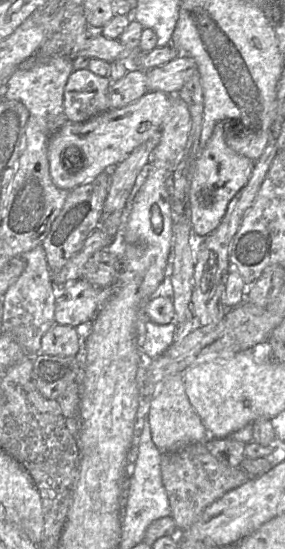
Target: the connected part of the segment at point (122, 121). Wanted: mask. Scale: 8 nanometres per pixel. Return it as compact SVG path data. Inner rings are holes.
M162 91L147 92L127 106L105 111L85 122L67 120L52 135L48 143L47 155L50 176L54 185L60 189L71 191L93 180L99 174L110 171L141 144L156 140L175 97L176 95ZM70 147L78 148L82 153L79 157L74 150L68 154L68 156L73 155L77 158L77 164L71 164L73 168L71 170L67 167L64 168L62 164L63 153ZM81 161L83 161L83 166L78 168Z

